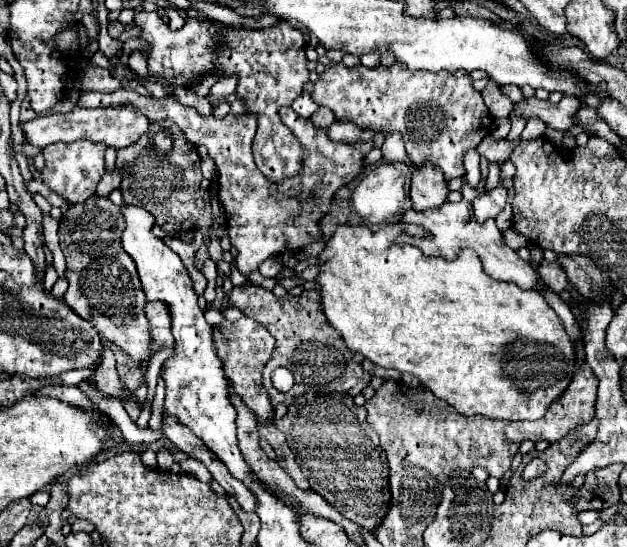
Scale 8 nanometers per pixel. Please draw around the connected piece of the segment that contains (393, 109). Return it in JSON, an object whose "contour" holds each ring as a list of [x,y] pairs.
{"contour":[[[394,62],[390,68],[384,68],[384,66],[376,66],[376,68],[364,68],[364,66],[354,66],[354,68],[346,68],[344,64],[332,64],[332,66],[326,66],[324,74],[320,74],[318,82],[314,84],[314,94],[312,94],[312,100],[318,104],[318,106],[328,106],[334,114],[336,114],[336,120],[342,120],[342,122],[354,122],[358,128],[364,128],[364,130],[372,130],[372,132],[384,132],[384,136],[388,134],[400,134],[404,138],[404,144],[406,144],[406,152],[408,152],[408,158],[416,164],[416,166],[424,166],[426,162],[434,164],[436,168],[444,170],[444,178],[446,180],[454,180],[458,176],[464,176],[464,166],[462,166],[462,156],[466,150],[470,148],[476,148],[484,136],[490,134],[490,124],[492,124],[492,116],[488,112],[488,108],[484,106],[482,102],[482,96],[478,90],[474,90],[472,86],[472,78],[468,72],[426,72],[426,70],[404,70],[404,66],[400,66],[398,62]]]}

